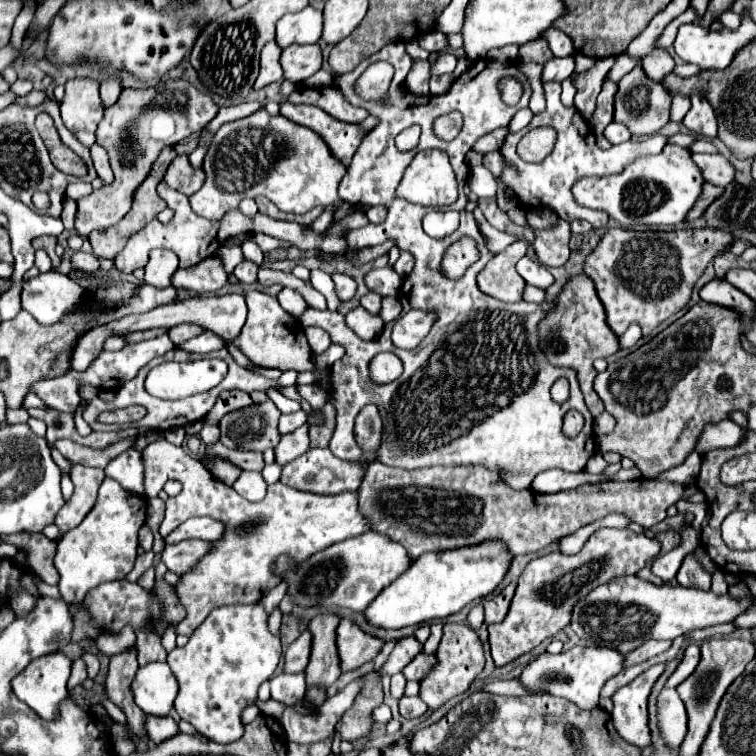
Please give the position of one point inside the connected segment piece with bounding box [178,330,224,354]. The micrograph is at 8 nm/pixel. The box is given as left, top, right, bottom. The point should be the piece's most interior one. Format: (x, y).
(207, 341)

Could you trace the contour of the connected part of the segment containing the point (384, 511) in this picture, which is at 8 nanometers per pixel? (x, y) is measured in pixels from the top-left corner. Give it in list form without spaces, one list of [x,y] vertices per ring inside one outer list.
[[[372,462],[358,488],[358,500],[372,528],[400,542],[412,558],[424,552],[462,548],[492,538],[504,540],[508,550],[518,556],[538,552],[610,512],[626,514],[632,522],[650,528],[666,518],[668,506],[676,504],[684,496],[684,490],[684,484],[638,478],[632,482],[586,484],[558,494],[538,494],[534,490],[518,492],[498,472],[482,466],[404,470]]]

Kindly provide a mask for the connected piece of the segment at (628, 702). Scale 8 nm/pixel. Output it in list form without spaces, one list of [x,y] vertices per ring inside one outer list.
[[[656,664],[636,680],[620,688],[614,696],[614,710],[612,722],[616,732],[628,742],[638,748],[650,744],[650,728],[648,728],[648,696],[652,686],[664,672],[666,664]]]

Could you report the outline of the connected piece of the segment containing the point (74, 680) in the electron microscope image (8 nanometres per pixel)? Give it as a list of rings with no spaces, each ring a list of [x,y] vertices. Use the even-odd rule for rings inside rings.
[[[76,660],[76,662],[72,664],[72,674],[70,674],[70,680],[68,680],[68,690],[74,690],[74,688],[80,686],[86,678],[88,678],[88,674],[86,674],[86,664],[84,664],[84,660]]]

